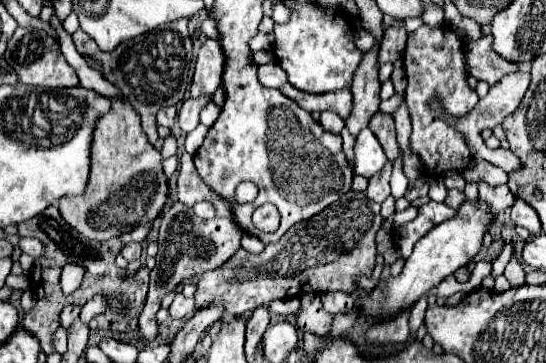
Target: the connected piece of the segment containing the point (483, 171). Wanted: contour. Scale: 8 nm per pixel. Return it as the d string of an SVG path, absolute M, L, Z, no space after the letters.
M474 159L462 175L466 182L476 184L485 181L491 186L498 186L508 182L508 175L502 169L482 159Z

